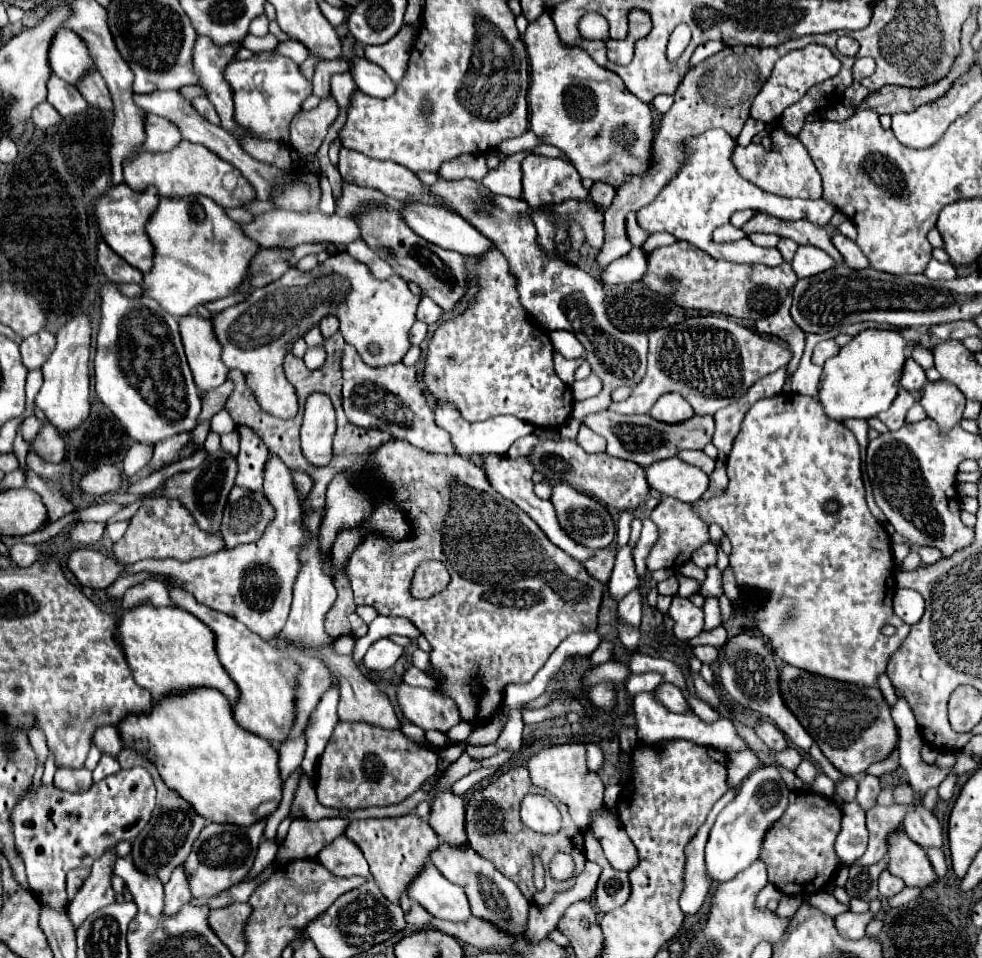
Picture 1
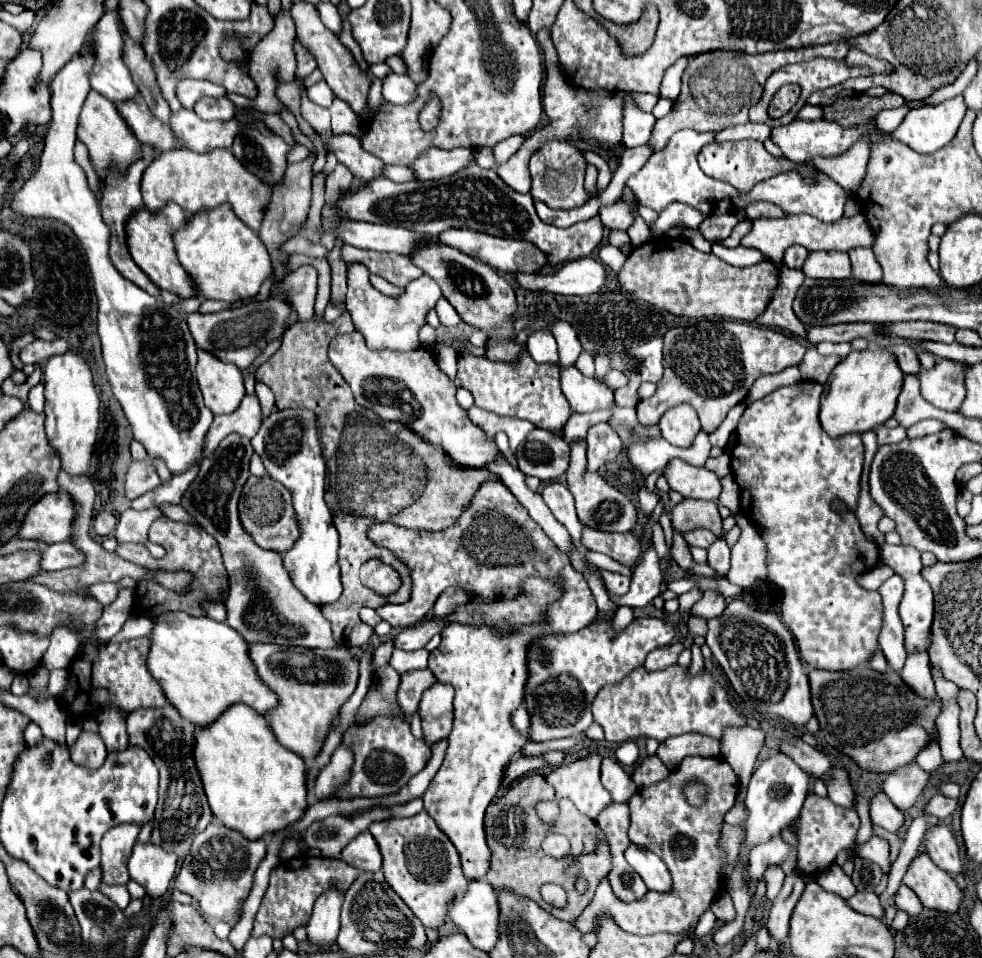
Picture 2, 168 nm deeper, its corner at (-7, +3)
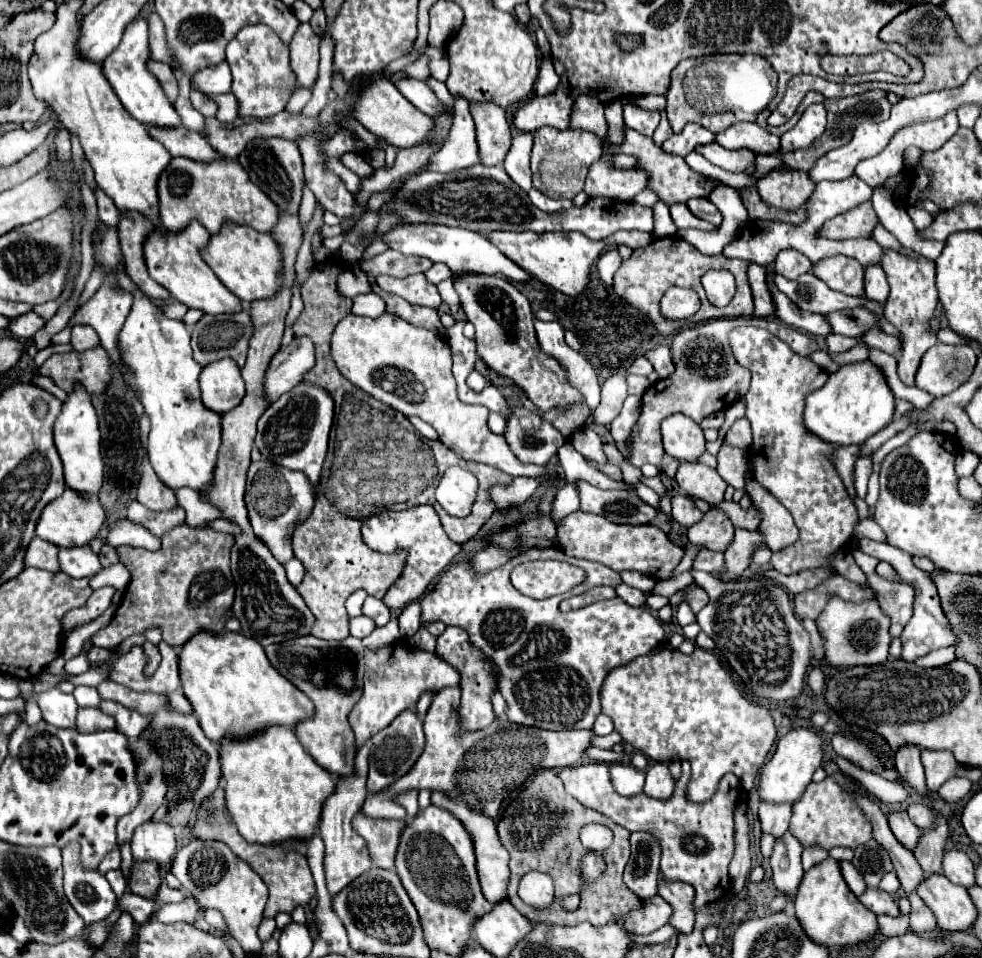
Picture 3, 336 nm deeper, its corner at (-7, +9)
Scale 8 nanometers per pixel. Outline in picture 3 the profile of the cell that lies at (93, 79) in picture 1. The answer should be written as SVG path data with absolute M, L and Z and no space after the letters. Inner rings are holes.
M148 126L148 134L164 144L164 148L172 156L184 156L192 160L204 160L210 162L218 154L208 146L202 134L196 134L194 130L188 130L184 126L178 128L160 128L160 126Z

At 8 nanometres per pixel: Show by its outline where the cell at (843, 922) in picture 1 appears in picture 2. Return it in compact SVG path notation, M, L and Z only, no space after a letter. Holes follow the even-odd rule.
M925 814L925 816L916 818L908 827L900 848L900 853L893 863L891 872L888 876L887 887L884 894L882 894L882 900L889 899L896 894L898 888L902 884L902 879L908 867L916 856L916 852L920 847L925 831L930 826L938 824L938 822L939 820L937 817Z

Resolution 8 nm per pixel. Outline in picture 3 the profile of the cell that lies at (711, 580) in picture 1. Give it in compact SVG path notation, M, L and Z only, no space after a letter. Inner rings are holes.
M708 510L698 524L688 528L686 536L688 542L696 546L704 546L712 552L724 552L734 538L734 526L724 512Z

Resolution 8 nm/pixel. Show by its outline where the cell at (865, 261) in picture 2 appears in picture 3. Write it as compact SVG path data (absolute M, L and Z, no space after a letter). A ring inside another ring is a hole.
M868 266L866 274L864 274L864 290L866 290L866 298L884 304L888 298L888 282L886 282L886 274L880 266Z

